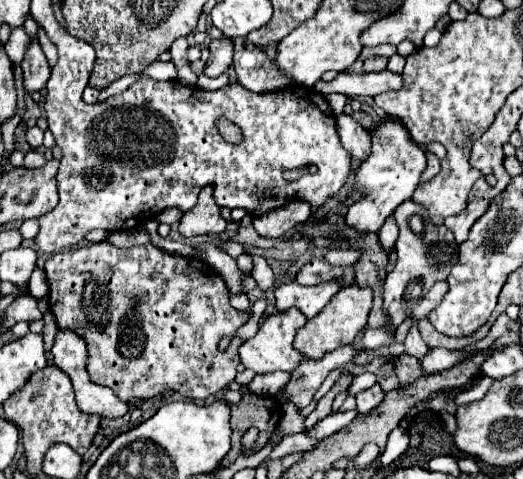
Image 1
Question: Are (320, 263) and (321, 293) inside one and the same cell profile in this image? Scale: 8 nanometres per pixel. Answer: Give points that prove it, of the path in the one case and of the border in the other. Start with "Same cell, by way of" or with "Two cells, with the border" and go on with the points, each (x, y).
Two cells, with the border (295, 281), (298, 284), (303, 284), (304, 286), (336, 282)

